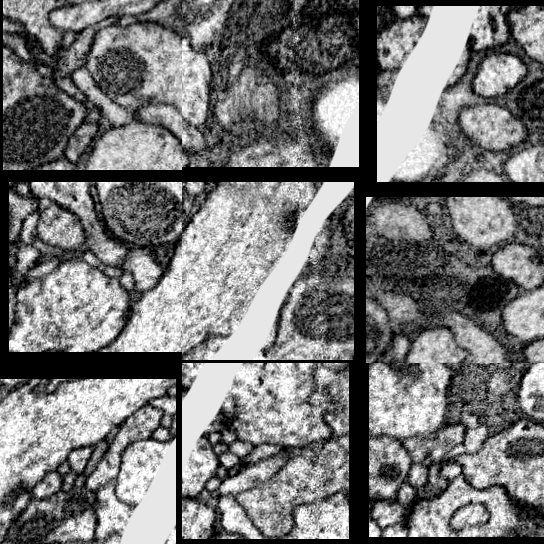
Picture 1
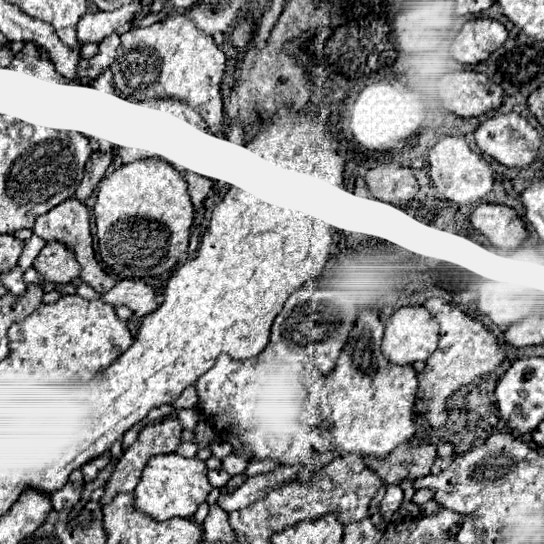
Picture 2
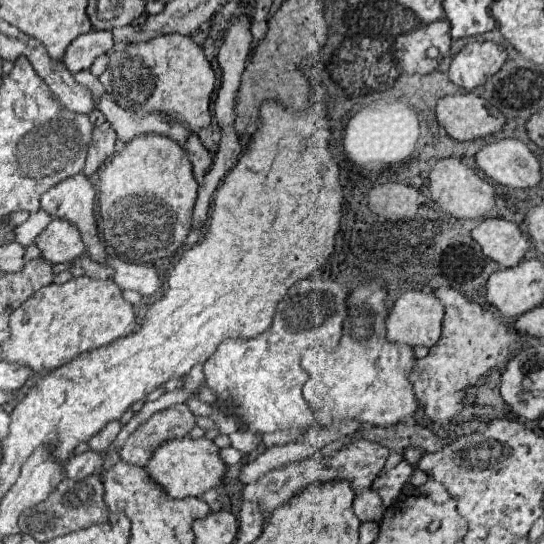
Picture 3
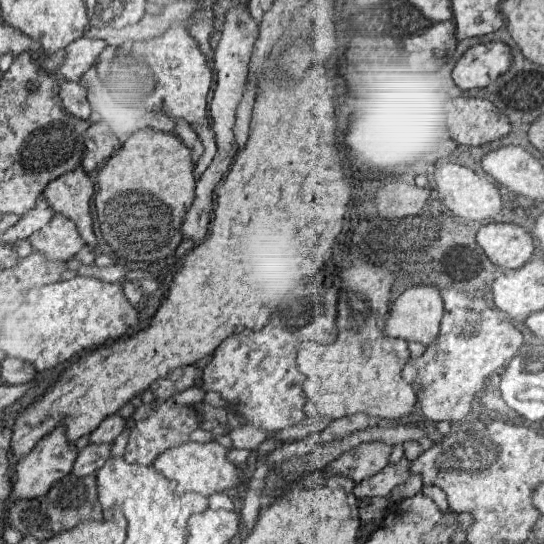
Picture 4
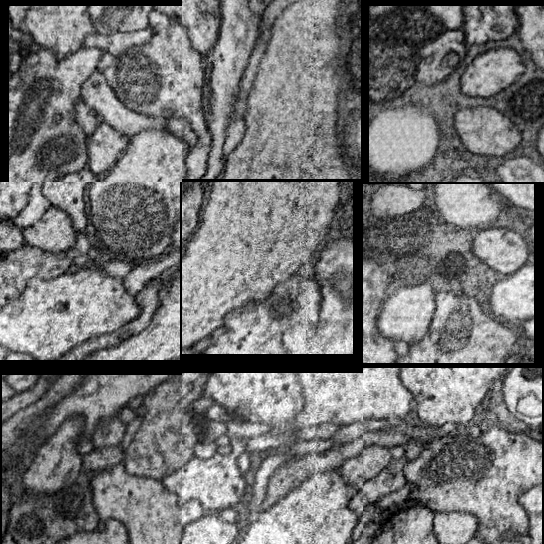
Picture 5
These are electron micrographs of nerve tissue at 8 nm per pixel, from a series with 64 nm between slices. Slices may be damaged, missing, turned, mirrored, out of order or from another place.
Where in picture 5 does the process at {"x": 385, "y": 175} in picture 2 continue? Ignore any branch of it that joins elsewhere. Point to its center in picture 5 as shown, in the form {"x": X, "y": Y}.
{"x": 391, "y": 200}

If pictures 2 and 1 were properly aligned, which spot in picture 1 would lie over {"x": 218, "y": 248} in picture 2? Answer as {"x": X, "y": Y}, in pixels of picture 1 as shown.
{"x": 207, "y": 227}

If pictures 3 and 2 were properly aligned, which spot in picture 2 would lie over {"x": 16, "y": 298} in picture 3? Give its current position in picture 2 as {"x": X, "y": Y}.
{"x": 11, "y": 315}

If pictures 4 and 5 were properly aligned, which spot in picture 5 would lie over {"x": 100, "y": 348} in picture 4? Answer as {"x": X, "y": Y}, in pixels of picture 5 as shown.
{"x": 98, "y": 345}

